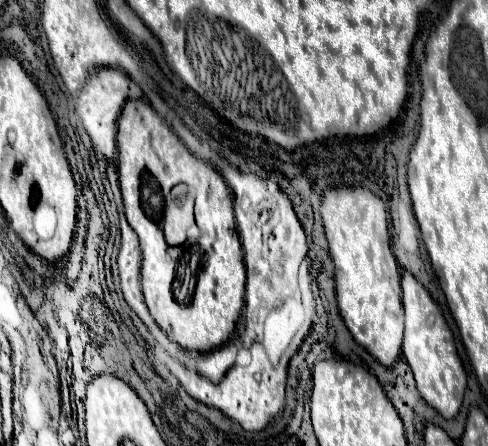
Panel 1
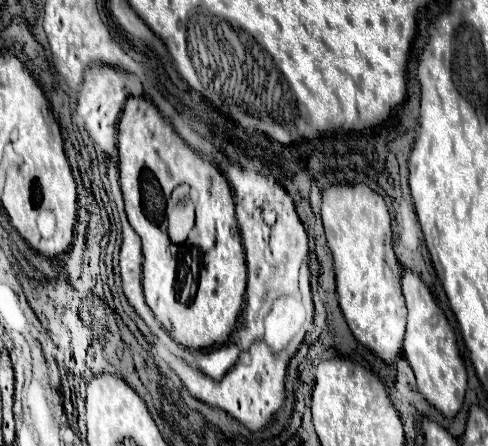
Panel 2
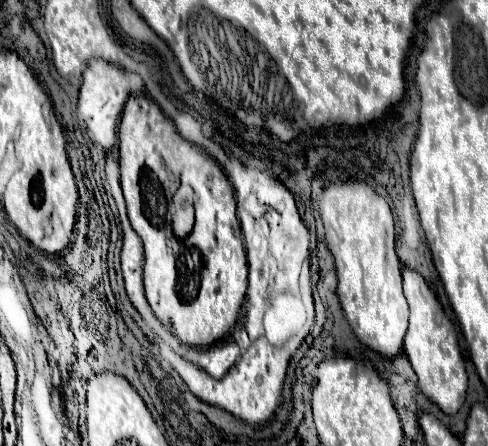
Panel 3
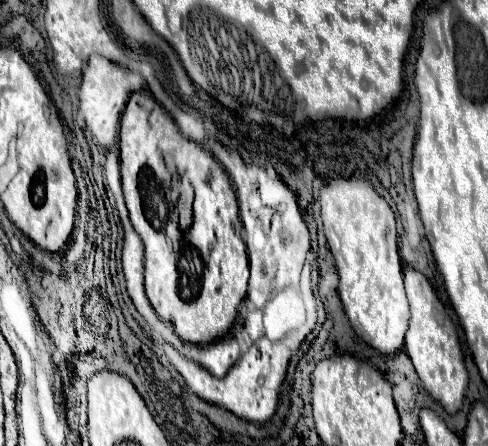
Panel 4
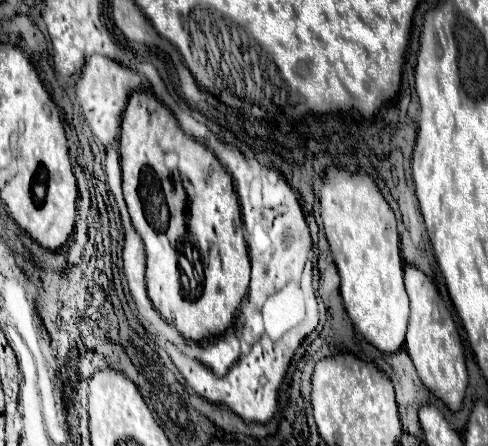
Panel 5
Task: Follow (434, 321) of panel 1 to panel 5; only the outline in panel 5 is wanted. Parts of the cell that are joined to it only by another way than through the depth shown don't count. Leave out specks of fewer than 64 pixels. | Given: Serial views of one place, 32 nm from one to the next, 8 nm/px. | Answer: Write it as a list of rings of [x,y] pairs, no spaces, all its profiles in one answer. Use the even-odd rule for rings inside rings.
[[[406,264],[404,266],[404,282],[406,282],[406,292],[410,296],[410,308],[412,308],[404,348],[408,350],[422,384],[432,394],[436,394],[440,400],[444,400],[450,410],[456,412],[462,406],[464,392],[468,386],[464,346],[462,346],[458,328],[454,324],[450,310],[446,308],[444,300],[440,298],[436,284],[422,270],[418,270],[412,264]]]

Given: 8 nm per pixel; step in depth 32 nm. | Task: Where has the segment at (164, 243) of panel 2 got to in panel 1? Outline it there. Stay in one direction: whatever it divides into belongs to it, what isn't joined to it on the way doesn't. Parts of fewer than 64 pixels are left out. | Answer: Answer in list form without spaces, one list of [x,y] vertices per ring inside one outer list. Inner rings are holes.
[[[144,98],[128,100],[118,120],[118,174],[128,224],[140,238],[142,248],[142,288],[152,318],[176,340],[182,348],[206,352],[228,342],[244,304],[246,268],[242,244],[236,230],[232,194],[220,172],[200,158],[196,158],[172,128],[158,116],[152,104]],[[174,184],[188,184],[196,194],[196,220],[202,220],[202,262],[194,296],[188,302],[178,302],[172,290],[176,278],[178,258],[168,250],[162,228],[164,194],[162,188]]]

